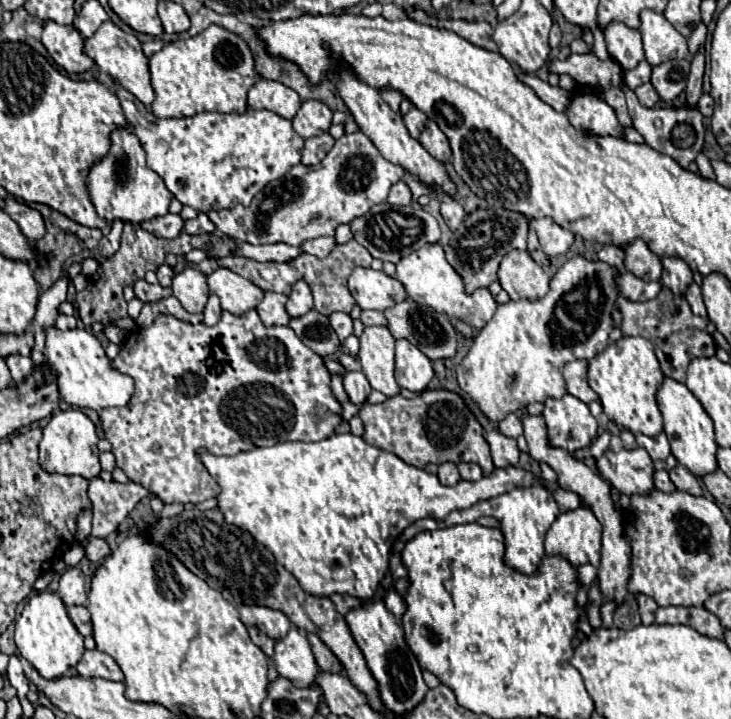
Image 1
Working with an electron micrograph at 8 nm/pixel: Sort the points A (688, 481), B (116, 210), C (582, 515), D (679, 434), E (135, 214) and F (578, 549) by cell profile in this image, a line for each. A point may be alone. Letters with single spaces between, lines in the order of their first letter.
A
B E
C F
D

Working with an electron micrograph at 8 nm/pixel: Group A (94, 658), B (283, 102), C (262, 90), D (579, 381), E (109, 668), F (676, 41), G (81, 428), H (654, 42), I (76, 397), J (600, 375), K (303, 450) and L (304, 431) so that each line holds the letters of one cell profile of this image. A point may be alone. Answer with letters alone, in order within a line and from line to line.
A E
B C
D
F H
G
I
J
K
L

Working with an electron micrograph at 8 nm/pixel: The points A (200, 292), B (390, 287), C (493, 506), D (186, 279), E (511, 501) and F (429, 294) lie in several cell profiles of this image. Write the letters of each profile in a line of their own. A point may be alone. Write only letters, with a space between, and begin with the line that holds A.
A D
B
C E
F

